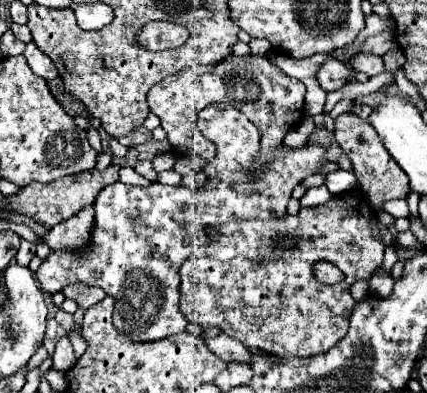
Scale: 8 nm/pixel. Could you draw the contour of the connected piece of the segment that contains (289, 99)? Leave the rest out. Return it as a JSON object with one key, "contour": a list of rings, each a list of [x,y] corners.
{"contour":[[[229,55],[225,61],[215,63],[215,65],[187,67],[171,77],[159,81],[147,93],[147,105],[149,105],[151,113],[155,113],[159,117],[161,127],[165,129],[171,147],[179,155],[197,155],[197,157],[203,157],[205,161],[211,161],[217,155],[217,149],[197,129],[197,115],[201,109],[205,109],[207,105],[217,103],[217,101],[231,103],[241,113],[249,115],[251,123],[261,133],[263,147],[259,151],[259,159],[263,163],[267,163],[271,159],[275,159],[285,133],[303,119],[305,85],[299,79],[285,75],[267,57]]]}

